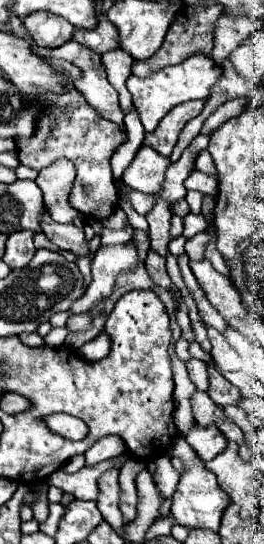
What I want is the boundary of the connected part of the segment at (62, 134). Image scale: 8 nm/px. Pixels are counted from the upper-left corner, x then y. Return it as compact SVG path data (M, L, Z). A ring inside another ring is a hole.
M67 88L63 94L47 92L43 106L47 110L35 124L35 134L31 138L17 138L19 162L43 170L59 158L67 158L75 166L75 180L69 194L69 204L91 220L105 220L115 212L119 202L119 188L111 174L111 154L119 144L125 142L125 132L119 124L105 120L93 106L87 104L83 94L75 88Z

